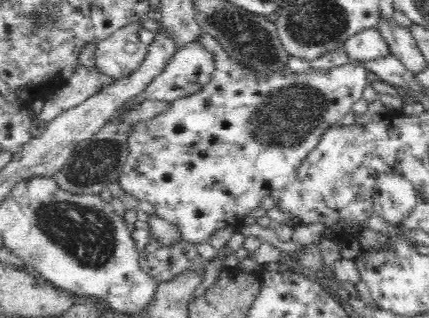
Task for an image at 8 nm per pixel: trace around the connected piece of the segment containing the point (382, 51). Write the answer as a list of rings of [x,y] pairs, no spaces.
[[[376,28],[362,30],[342,45],[343,52],[351,64],[368,63],[389,56],[387,41]]]

